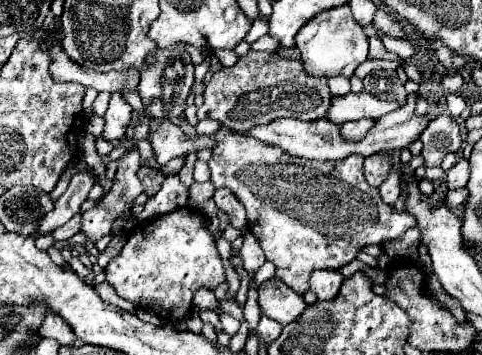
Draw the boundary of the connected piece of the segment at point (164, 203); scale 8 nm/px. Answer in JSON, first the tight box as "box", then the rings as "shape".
{"box":[137,175,187,221],"shape":[[[169,175],[165,181],[163,181],[163,187],[161,191],[149,199],[145,203],[145,209],[137,215],[139,221],[147,221],[147,219],[153,219],[157,215],[163,215],[163,213],[169,213],[173,209],[181,209],[187,205],[187,187],[181,185],[179,177],[177,175]]]}

